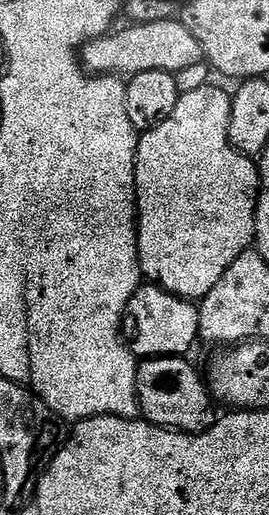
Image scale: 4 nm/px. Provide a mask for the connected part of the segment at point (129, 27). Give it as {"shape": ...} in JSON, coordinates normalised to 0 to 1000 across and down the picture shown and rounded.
{"shape":[[[680,39],[524,49],[476,45],[465,50],[465,56],[435,54],[390,64],[383,72],[353,72],[294,97],[301,120],[323,140],[346,146],[487,146],[528,138],[662,144],[691,138],[691,130],[721,130],[721,122],[762,117],[758,95],[684,50]]]}

